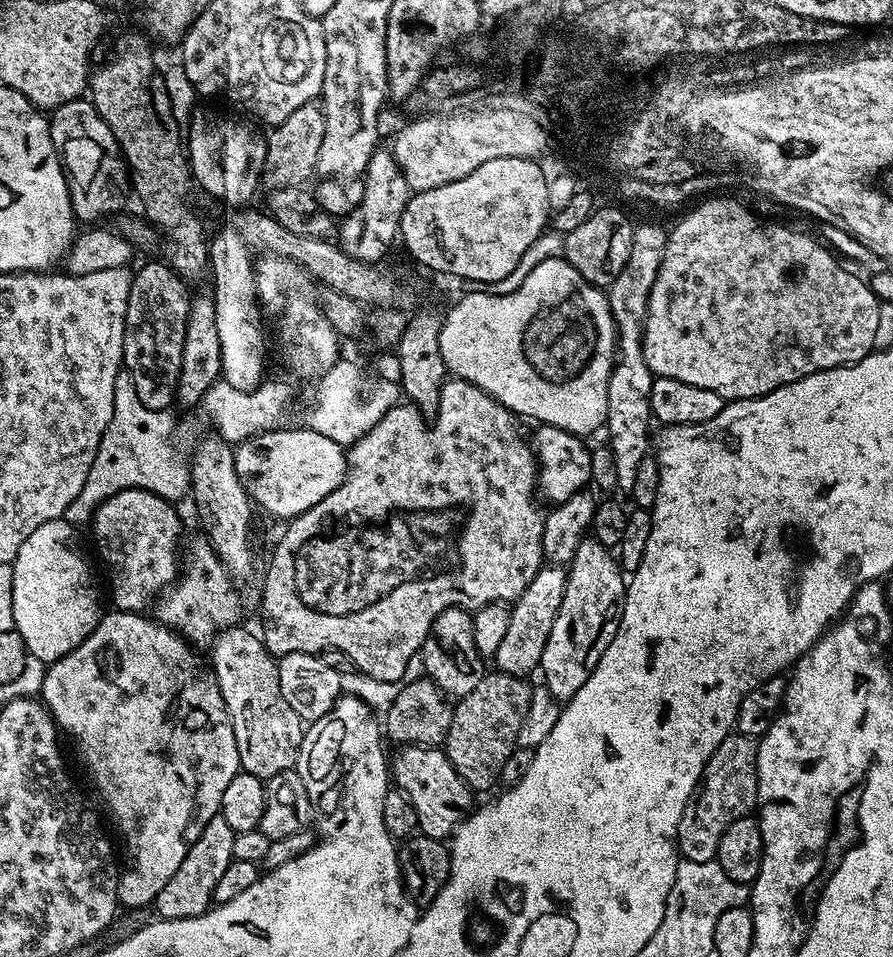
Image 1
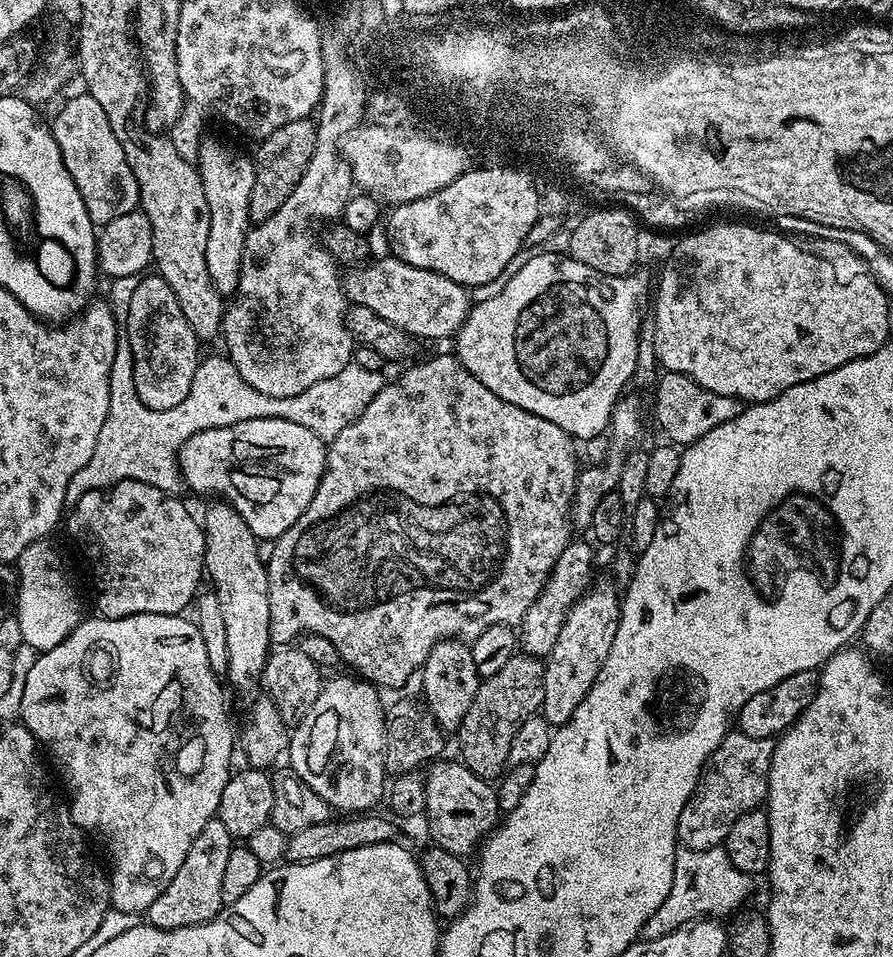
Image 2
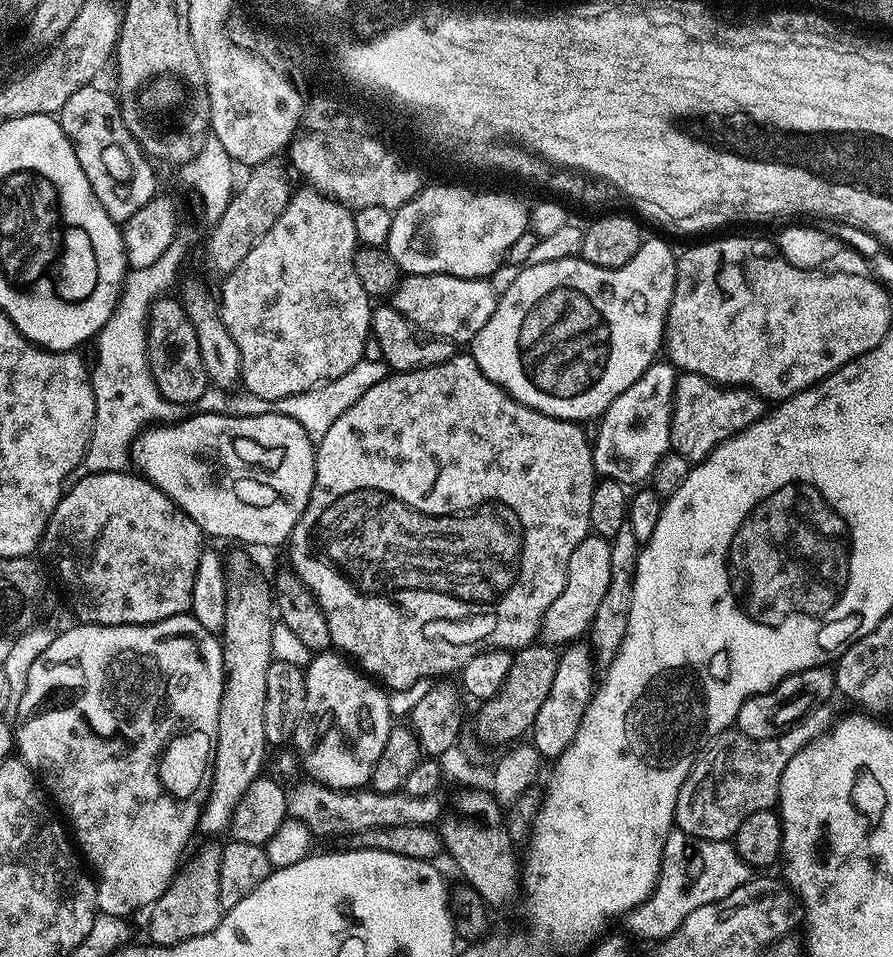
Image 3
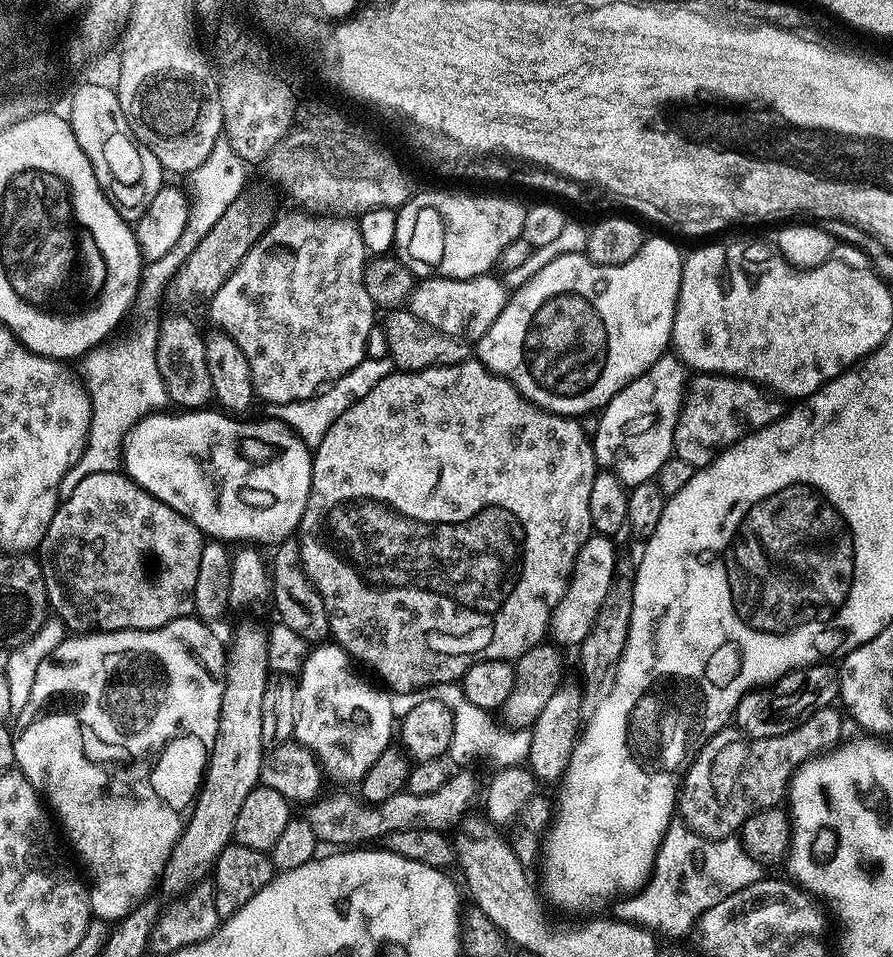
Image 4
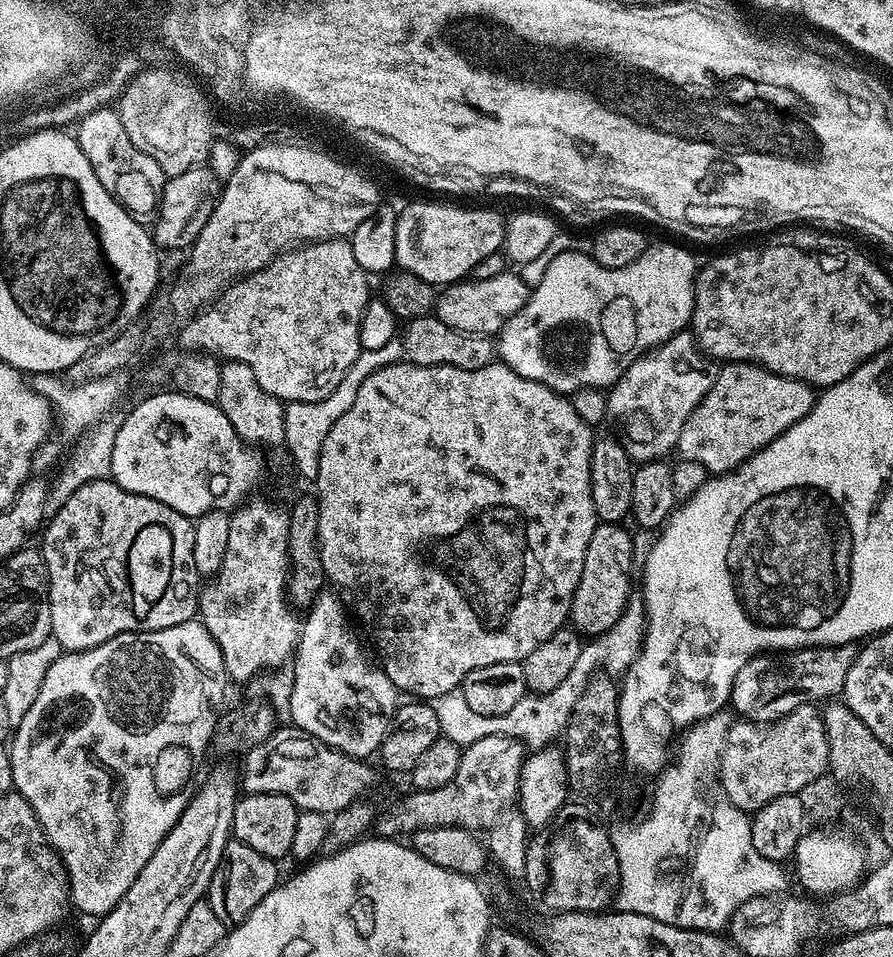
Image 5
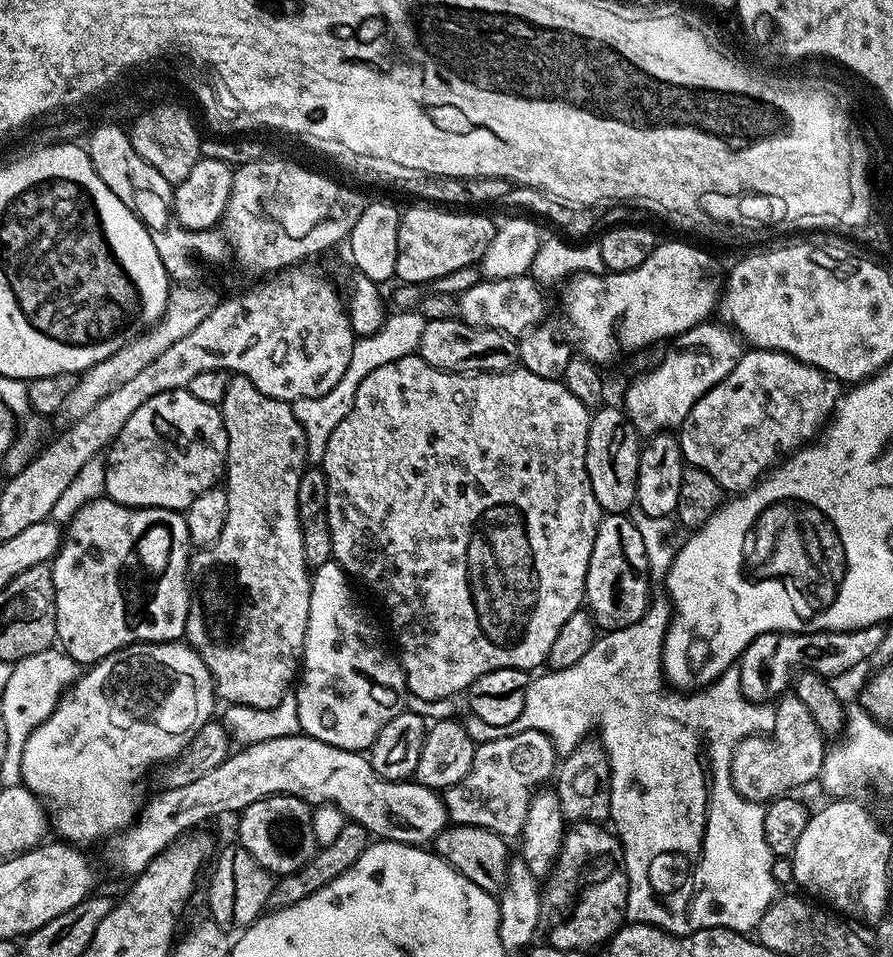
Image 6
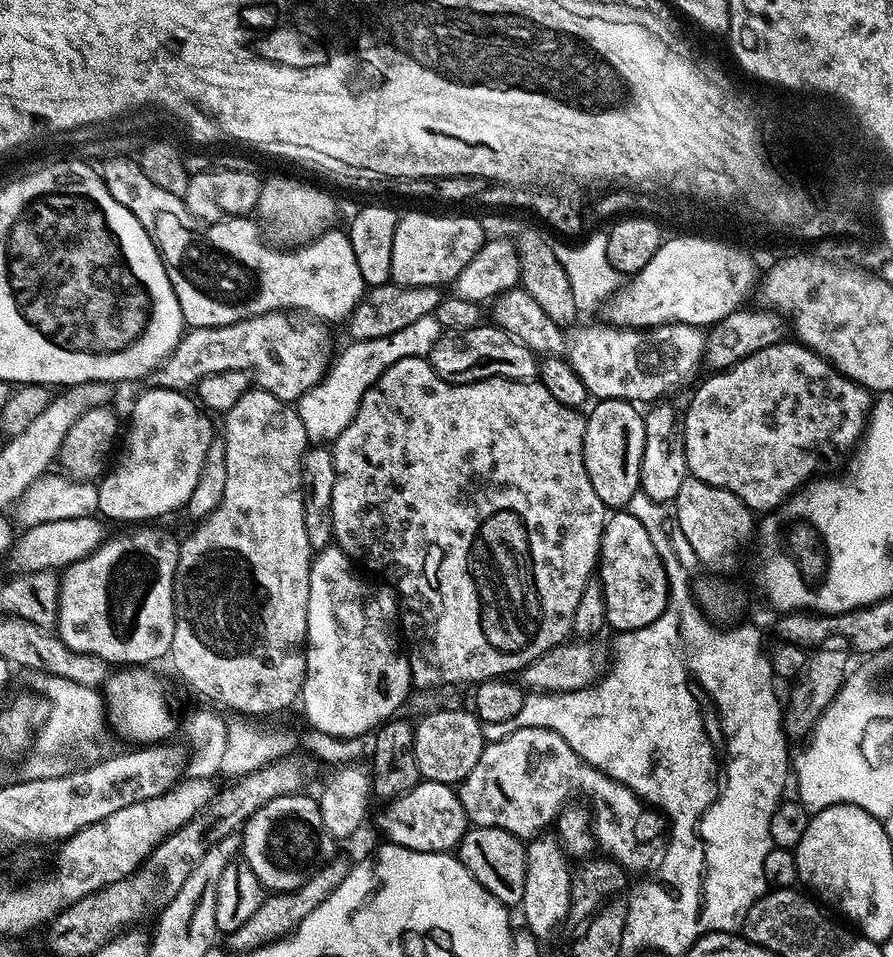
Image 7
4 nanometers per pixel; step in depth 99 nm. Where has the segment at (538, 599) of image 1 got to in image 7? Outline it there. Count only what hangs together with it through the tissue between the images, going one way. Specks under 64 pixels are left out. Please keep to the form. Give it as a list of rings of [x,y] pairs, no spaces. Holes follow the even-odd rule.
[[[616,510],[607,517],[604,533],[600,539],[600,559],[598,561],[598,579],[604,587],[607,627],[616,628],[617,633],[633,632],[642,626],[650,626],[666,610],[668,601],[668,569],[658,554],[646,526],[626,510]]]

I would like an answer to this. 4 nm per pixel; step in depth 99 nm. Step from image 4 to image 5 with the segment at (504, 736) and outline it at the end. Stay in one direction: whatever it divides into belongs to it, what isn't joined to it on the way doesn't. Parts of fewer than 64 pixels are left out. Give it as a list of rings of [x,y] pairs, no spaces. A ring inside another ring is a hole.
[[[629,602],[624,607],[622,618],[614,622],[609,632],[603,632],[601,636],[589,639],[585,643],[582,654],[578,654],[578,662],[574,662],[570,674],[566,674],[566,679],[559,686],[554,686],[554,690],[549,692],[524,696],[522,702],[518,702],[518,706],[514,706],[507,714],[498,716],[477,714],[475,710],[470,710],[470,705],[466,703],[463,691],[460,690],[434,698],[430,703],[434,714],[438,717],[441,737],[455,744],[467,746],[478,742],[478,738],[498,734],[514,738],[532,750],[549,747],[555,741],[552,739],[556,735],[557,739],[565,731],[575,703],[584,693],[589,680],[597,675],[596,667],[599,664],[605,664],[609,668],[607,671],[615,674],[614,672],[623,673],[635,662],[637,656],[640,655],[640,647],[644,645],[645,623],[643,603]]]

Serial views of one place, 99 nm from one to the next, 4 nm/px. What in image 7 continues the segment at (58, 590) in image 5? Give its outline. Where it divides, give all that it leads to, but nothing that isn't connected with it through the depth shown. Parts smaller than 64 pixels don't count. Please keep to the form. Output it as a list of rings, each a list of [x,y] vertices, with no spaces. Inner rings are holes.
[[[160,526],[129,527],[125,536],[113,535],[98,551],[63,569],[56,628],[61,642],[70,650],[97,656],[109,666],[148,666],[151,660],[163,656],[165,659],[171,653],[176,617],[174,581],[180,546],[177,537],[156,527]]]

